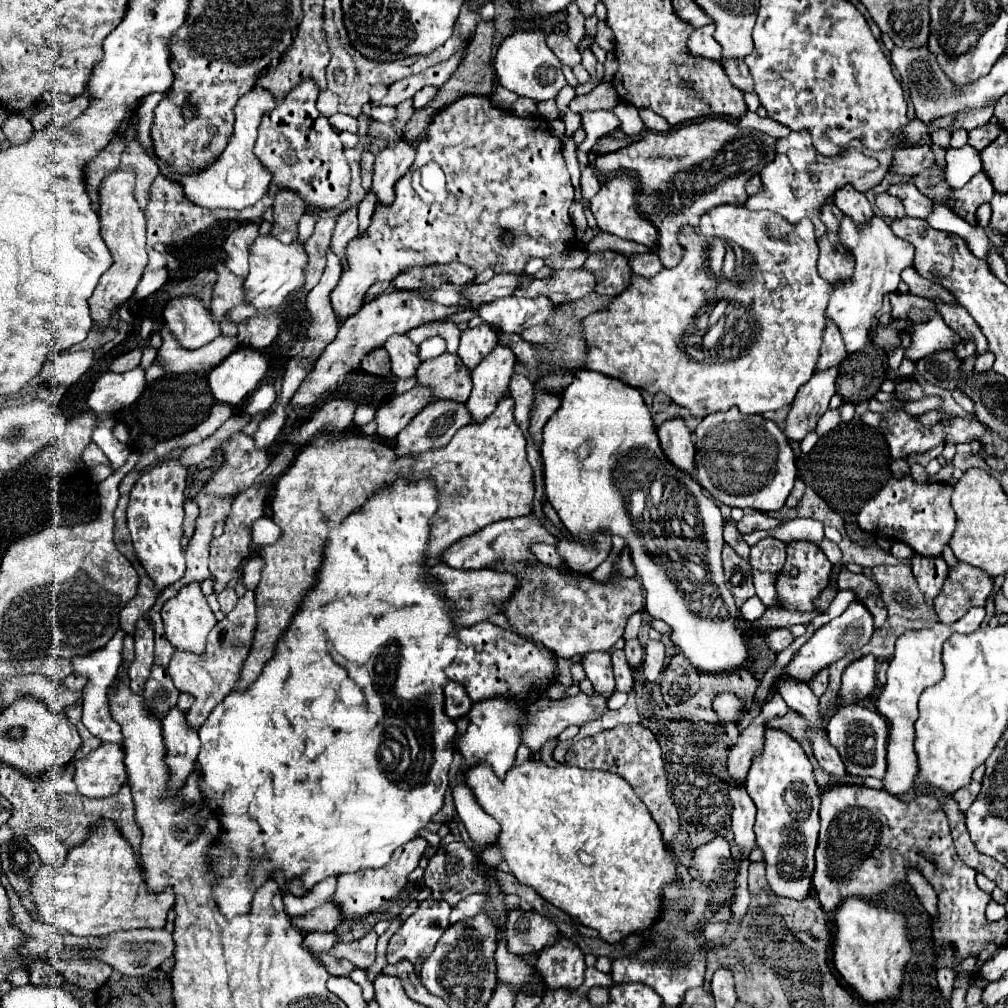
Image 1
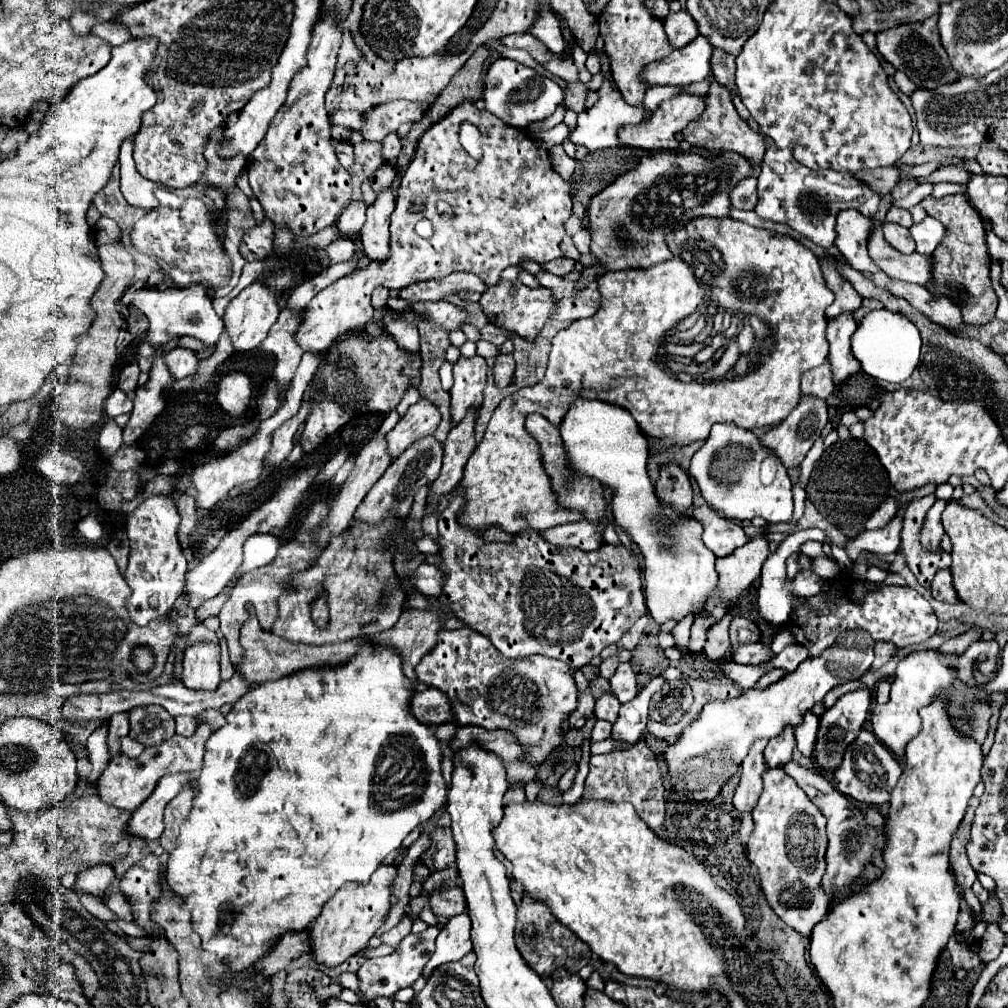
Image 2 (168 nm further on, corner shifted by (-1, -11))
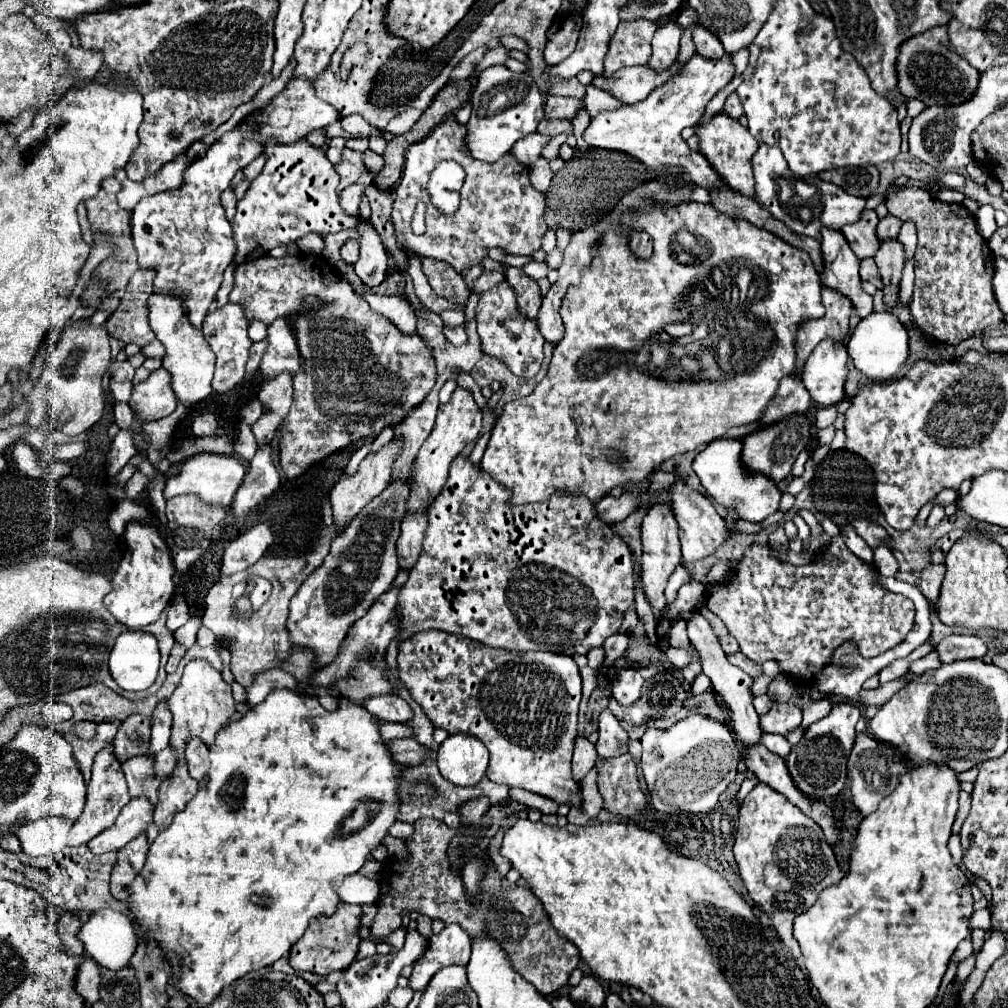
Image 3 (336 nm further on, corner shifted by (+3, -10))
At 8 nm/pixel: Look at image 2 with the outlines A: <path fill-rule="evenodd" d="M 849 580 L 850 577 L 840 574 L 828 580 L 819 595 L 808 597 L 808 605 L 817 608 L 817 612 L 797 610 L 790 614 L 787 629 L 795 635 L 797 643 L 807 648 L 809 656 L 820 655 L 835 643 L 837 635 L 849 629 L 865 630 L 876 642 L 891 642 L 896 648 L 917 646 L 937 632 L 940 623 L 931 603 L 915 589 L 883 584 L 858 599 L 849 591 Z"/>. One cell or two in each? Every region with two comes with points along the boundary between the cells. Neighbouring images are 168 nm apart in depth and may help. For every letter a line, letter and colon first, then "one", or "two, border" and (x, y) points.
A: one

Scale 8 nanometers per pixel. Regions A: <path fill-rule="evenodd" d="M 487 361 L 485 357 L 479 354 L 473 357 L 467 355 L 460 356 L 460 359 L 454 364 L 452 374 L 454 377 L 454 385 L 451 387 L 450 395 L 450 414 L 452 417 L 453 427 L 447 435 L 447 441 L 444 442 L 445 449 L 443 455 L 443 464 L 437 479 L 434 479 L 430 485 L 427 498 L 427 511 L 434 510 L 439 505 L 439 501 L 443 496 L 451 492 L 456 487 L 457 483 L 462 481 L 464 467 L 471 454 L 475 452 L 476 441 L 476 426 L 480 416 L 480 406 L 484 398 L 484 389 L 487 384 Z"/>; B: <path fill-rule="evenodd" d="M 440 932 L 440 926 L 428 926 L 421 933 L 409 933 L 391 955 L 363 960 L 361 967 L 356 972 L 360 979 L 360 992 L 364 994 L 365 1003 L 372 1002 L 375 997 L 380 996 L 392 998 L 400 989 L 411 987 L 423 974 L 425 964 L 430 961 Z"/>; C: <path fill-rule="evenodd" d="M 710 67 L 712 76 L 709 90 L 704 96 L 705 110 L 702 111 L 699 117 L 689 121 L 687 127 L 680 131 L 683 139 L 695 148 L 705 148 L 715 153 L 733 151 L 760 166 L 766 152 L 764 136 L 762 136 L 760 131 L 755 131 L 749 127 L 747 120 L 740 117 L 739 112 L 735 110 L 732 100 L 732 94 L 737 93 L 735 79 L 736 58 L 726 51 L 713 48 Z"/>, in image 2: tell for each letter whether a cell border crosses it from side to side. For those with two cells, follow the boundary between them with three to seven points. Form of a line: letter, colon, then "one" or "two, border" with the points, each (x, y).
A: two, border (479, 408), (471, 408), (461, 420), (453, 425)
B: one
C: two, border (711, 77), (722, 84), (732, 93)

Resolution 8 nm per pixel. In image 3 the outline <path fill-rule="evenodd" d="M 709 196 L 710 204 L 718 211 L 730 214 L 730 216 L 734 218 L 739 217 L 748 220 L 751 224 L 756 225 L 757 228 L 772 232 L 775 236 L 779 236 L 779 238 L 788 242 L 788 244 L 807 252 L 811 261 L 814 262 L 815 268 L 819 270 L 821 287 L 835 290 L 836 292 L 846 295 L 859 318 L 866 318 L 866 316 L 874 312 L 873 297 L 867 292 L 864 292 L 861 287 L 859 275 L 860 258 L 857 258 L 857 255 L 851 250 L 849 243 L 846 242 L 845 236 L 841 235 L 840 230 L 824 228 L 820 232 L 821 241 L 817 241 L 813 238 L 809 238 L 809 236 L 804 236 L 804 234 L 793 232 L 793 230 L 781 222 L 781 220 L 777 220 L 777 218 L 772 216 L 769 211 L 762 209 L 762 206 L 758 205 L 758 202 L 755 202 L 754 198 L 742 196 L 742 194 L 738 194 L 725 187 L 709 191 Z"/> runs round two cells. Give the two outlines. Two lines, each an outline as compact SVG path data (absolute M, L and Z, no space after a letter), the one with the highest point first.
M720 188L709 191L710 204L715 209L723 213L730 214L734 218L743 218L757 228L762 228L768 232L772 232L775 236L779 236L788 244L796 246L809 254L811 261L814 262L815 268L820 269L822 263L822 252L820 249L820 241L797 234L791 228L786 226L781 220L777 220L769 211L762 209L754 198L742 196L728 188Z
M824 228L820 232L820 249L822 252L822 263L818 271L822 288L827 288L846 295L853 305L854 311L859 318L863 319L873 313L873 297L864 292L861 287L859 275L860 258L849 247L845 236L841 235L840 230Z

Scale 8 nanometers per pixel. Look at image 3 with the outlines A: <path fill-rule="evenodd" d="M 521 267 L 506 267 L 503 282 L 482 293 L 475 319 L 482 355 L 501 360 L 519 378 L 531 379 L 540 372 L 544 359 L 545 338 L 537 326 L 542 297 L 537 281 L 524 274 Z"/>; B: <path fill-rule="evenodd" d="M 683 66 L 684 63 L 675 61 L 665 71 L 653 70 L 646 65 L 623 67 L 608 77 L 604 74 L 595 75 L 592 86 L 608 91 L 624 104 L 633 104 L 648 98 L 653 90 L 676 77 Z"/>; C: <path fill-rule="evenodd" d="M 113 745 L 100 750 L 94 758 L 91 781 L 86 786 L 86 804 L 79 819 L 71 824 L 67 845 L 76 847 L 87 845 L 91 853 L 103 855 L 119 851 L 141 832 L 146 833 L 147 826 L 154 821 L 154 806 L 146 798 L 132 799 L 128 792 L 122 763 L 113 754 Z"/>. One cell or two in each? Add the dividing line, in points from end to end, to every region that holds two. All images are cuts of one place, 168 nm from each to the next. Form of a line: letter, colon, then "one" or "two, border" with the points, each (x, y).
A: two, border (504, 281), (512, 288), (516, 296), (515, 301), (519, 312), (524, 317), (535, 320)
B: one
C: two, border (131, 798), (116, 815), (115, 820), (85, 844)

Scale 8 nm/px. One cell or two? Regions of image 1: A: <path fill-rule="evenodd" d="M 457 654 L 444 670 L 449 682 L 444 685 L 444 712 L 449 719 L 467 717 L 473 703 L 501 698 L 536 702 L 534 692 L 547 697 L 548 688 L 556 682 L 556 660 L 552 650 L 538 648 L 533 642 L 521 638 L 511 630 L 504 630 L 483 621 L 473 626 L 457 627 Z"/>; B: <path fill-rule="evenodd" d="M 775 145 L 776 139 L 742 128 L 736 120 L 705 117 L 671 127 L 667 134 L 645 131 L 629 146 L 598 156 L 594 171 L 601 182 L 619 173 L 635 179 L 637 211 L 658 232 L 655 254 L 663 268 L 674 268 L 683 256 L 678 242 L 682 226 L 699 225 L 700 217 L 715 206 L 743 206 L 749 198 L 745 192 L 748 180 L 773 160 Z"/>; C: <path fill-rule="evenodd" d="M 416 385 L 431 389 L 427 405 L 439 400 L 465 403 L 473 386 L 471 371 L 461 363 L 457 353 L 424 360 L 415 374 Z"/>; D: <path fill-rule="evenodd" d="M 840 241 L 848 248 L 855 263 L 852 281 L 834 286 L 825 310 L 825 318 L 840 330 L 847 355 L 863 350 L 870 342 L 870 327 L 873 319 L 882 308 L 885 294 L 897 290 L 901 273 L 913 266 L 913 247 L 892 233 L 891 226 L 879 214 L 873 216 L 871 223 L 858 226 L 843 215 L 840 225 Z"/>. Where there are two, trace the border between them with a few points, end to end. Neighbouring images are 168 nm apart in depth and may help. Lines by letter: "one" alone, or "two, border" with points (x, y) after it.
A: two, border (449, 681), (456, 681), (464, 689), (472, 703)
B: one
C: one
D: one

